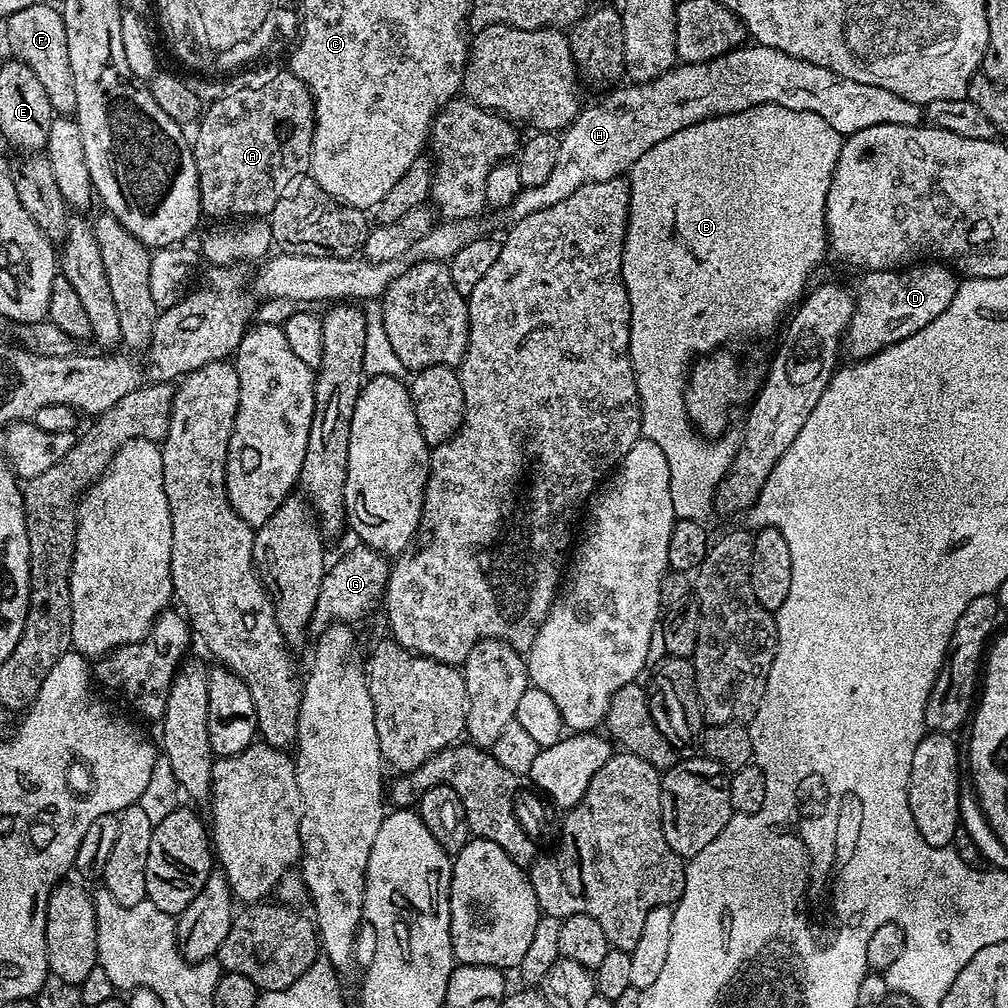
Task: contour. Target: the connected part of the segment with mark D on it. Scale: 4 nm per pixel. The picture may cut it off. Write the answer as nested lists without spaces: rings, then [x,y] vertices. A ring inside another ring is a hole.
[[[928,262],[900,271],[865,271],[863,276],[858,307],[846,332],[847,343],[852,343],[854,351],[864,352],[860,354],[880,352],[918,334],[918,330],[934,322],[938,314],[948,309],[958,287],[957,273],[940,262]]]

